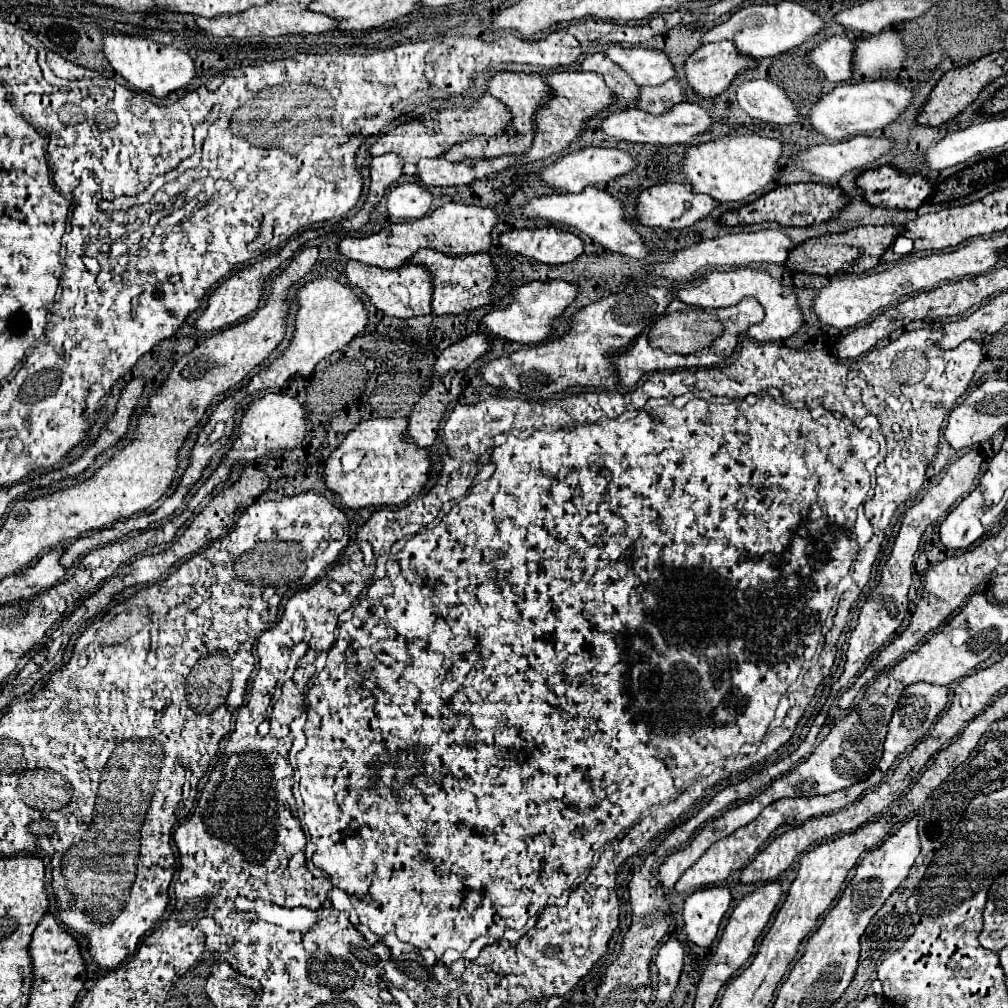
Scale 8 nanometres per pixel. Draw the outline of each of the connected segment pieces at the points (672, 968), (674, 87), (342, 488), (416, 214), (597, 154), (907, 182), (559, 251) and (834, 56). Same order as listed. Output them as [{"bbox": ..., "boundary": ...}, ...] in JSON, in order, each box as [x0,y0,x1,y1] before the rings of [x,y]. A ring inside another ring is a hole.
[{"bbox":[657,938,683,1002],"boundary":[[[669,938],[657,954],[657,970],[659,970],[659,986],[657,986],[657,1002],[669,1002],[673,990],[677,988],[681,970],[683,970],[683,944],[677,938]]]},{"bbox":[639,80,685,114],"boundary":[[[669,80],[661,86],[643,86],[641,88],[641,98],[639,98],[639,108],[651,114],[663,114],[665,110],[671,110],[675,104],[685,102],[685,90],[679,80]]]},{"bbox":[325,416,431,510],"boundary":[[[407,416],[375,418],[363,420],[351,434],[347,434],[343,444],[333,452],[333,456],[325,464],[325,484],[339,496],[341,504],[355,510],[373,504],[397,506],[425,488],[431,470],[431,456],[429,450],[419,448],[415,442],[403,440],[407,426],[409,426]],[[353,450],[363,450],[365,462],[359,466],[359,470],[345,474],[341,458]]]},{"bbox":[387,184,433,220],"boundary":[[[401,184],[389,190],[387,208],[393,218],[401,220],[417,220],[425,218],[431,212],[433,194],[419,184]]]},{"bbox":[541,148,637,192],"boundary":[[[585,148],[575,154],[563,156],[555,164],[547,166],[541,172],[541,180],[547,186],[563,188],[565,192],[581,192],[587,186],[603,186],[615,178],[621,178],[621,176],[629,174],[635,166],[637,166],[635,156],[631,156],[619,148]]]},{"bbox":[857,166,935,210],"boundary":[[[893,166],[867,170],[857,178],[859,188],[873,206],[917,210],[933,194],[935,182],[921,174],[901,174]]]},{"bbox":[501,226,583,266],"boundary":[[[553,226],[533,230],[509,230],[501,234],[501,246],[505,250],[551,266],[567,264],[583,254],[583,240],[579,236]]]},{"bbox":[811,36,855,84],"boundary":[[[831,36],[811,52],[811,60],[827,80],[843,84],[853,80],[853,50],[855,42],[847,36]]]}]

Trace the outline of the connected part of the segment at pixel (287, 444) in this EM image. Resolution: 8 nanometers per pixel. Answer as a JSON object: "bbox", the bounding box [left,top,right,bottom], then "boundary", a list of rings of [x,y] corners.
{"bbox":[217,392,309,472],"boundary":[[[273,392],[265,394],[263,398],[249,404],[249,408],[245,410],[243,420],[239,424],[237,440],[233,442],[233,448],[231,448],[229,456],[225,458],[225,464],[221,464],[217,472],[231,472],[231,466],[243,464],[243,462],[249,464],[271,452],[293,450],[303,444],[307,428],[309,428],[307,410],[299,400],[295,400],[287,394],[273,394]]]}

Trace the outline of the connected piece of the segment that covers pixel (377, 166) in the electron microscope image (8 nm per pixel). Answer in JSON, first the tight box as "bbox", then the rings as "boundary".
{"bbox":[353,154,405,226],"boundary":[[[385,154],[385,156],[371,158],[371,190],[369,190],[369,196],[365,202],[365,210],[353,218],[355,224],[363,226],[367,222],[369,210],[375,208],[381,202],[383,194],[403,176],[403,172],[401,172],[403,164],[405,162],[397,154]]]}

